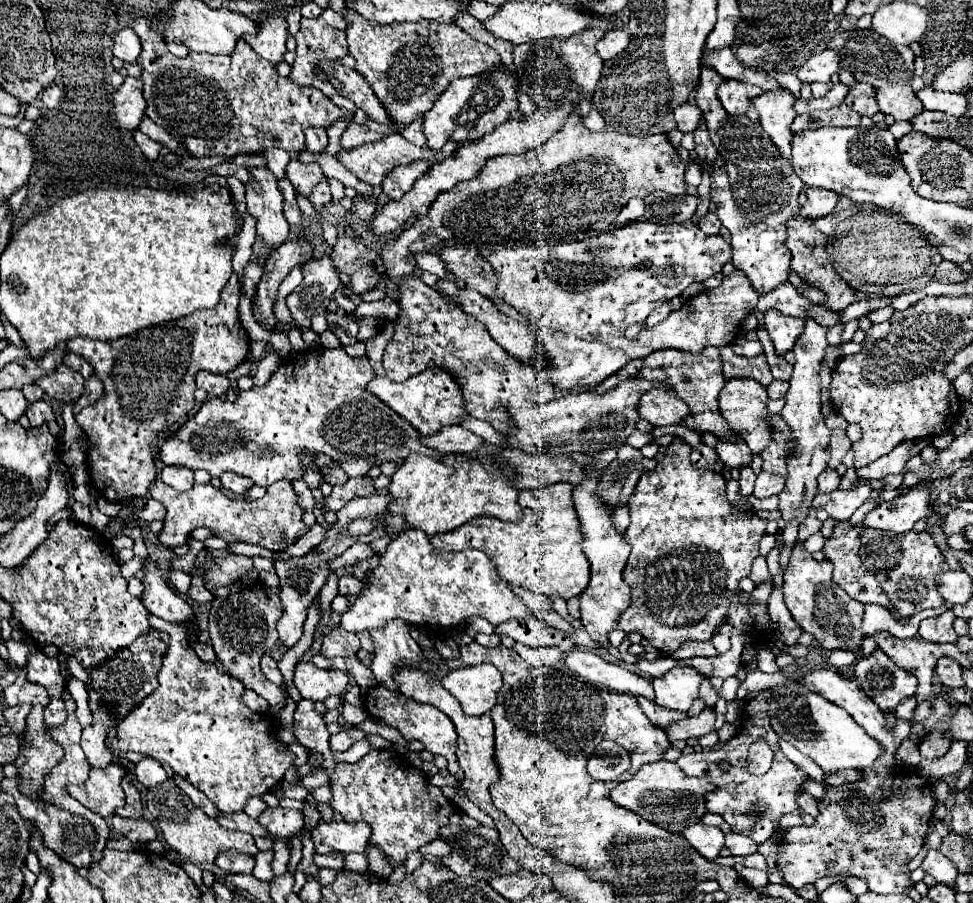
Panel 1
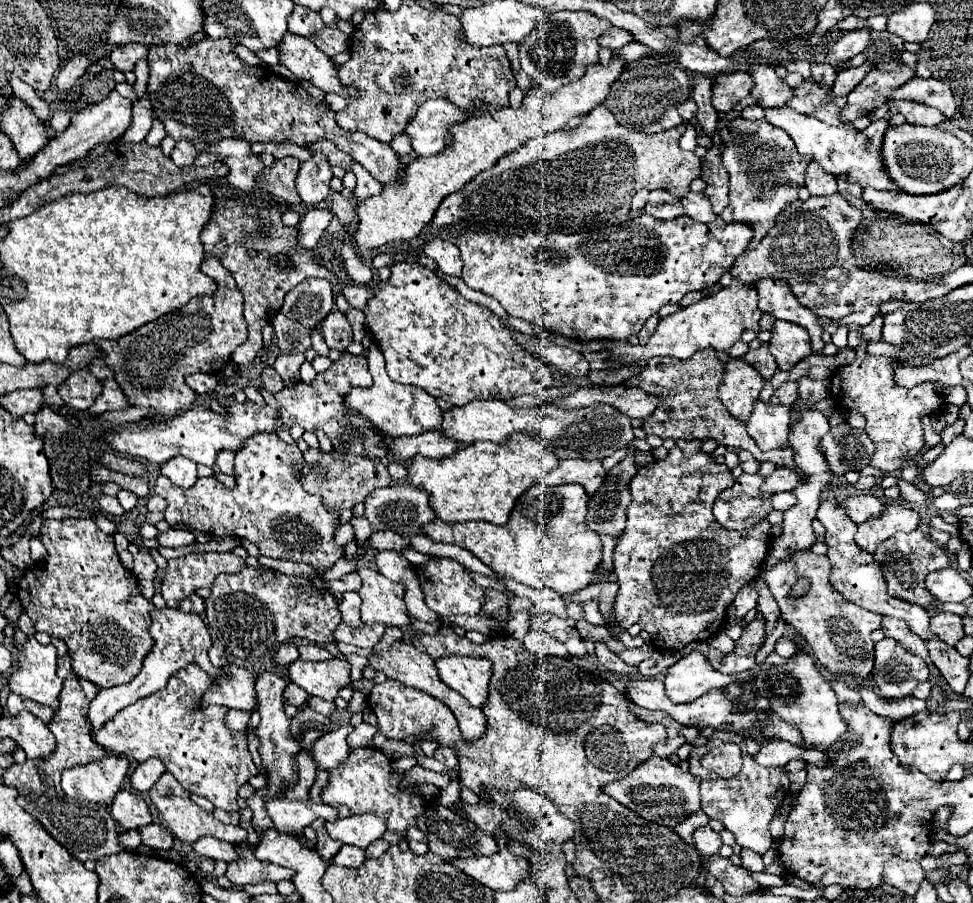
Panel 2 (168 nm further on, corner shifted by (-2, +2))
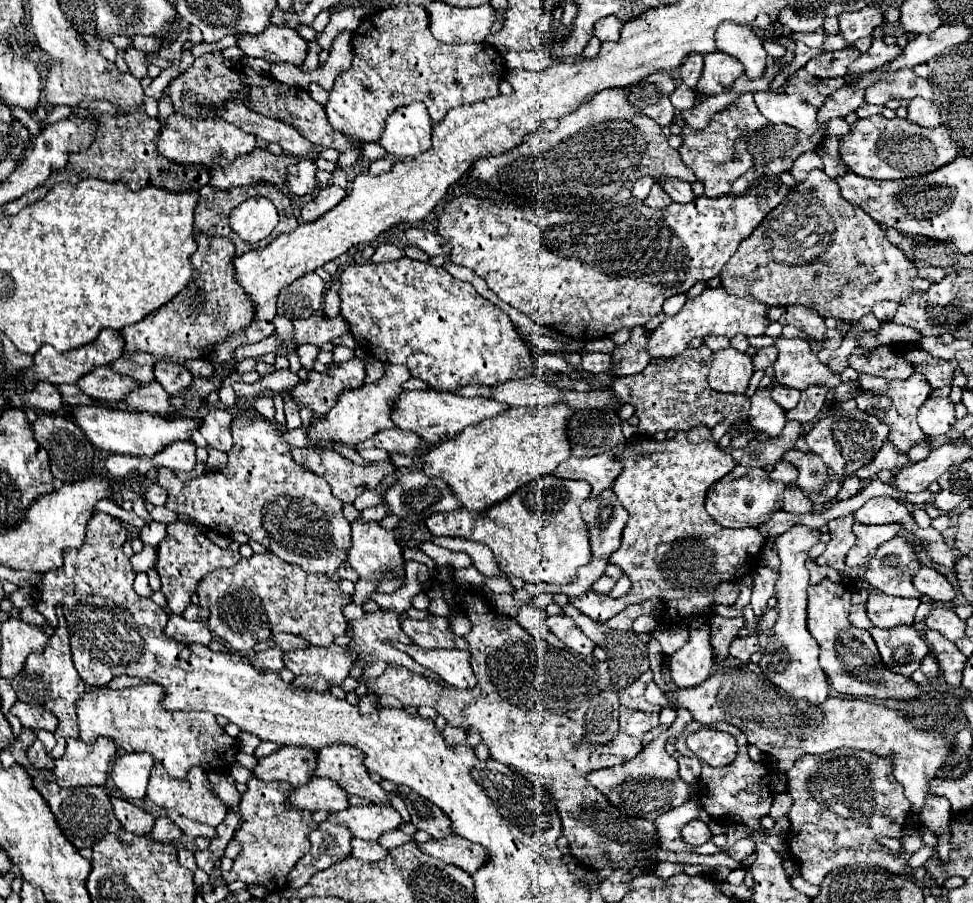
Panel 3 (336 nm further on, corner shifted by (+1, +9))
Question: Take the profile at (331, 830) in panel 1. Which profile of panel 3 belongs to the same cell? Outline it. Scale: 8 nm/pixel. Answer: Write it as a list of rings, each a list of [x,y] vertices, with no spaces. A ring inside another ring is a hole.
[[[370,803],[366,807],[348,807],[346,811],[330,815],[328,821],[348,827],[354,837],[360,837],[364,841],[376,841],[382,833],[398,829],[402,817],[394,807]]]

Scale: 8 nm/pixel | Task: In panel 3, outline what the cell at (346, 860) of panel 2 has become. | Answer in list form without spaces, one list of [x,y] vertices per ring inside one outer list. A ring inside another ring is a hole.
[[[356,839],[352,841],[352,857],[362,859],[362,861],[380,861],[382,857],[386,857],[388,849],[384,849],[378,841],[362,841]]]

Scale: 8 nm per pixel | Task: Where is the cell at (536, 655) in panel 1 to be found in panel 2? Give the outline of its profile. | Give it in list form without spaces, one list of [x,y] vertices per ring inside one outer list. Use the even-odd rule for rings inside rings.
[[[527,632],[527,636],[523,638],[523,644],[525,644],[525,650],[531,654],[531,656],[567,656],[567,648],[559,642],[559,640],[553,640],[549,634],[545,632]]]

